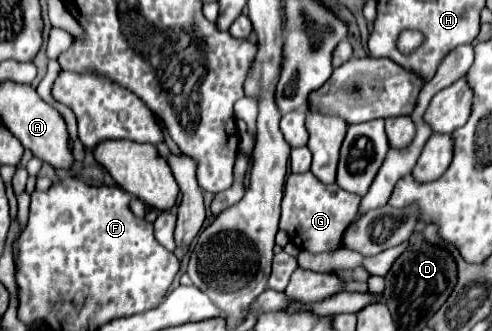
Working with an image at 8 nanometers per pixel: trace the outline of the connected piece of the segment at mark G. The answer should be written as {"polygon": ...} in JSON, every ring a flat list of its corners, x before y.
{"polygon":[[313,172,303,174,289,174,287,176,287,190,283,194,281,204,281,222,279,228,283,228,291,242,295,246,301,246,309,252,327,252,339,248,341,236,349,224,359,214,361,196,353,196,351,192,345,192,337,184,321,184]]}

